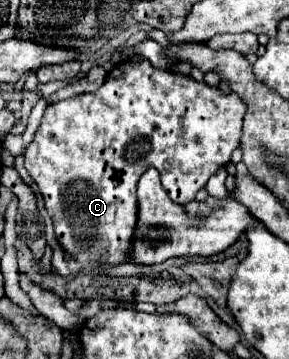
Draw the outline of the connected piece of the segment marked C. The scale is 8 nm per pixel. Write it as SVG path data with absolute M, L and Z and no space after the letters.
M146 59L140 63L118 63L94 93L82 93L48 105L34 141L24 153L24 161L42 193L64 255L72 257L84 273L98 271L102 265L126 263L138 221L136 183L140 175L148 167L156 167L170 199L190 203L210 175L230 163L230 153L240 145L244 113L246 105L236 93L224 95L220 89L198 83L192 77L156 69Z

